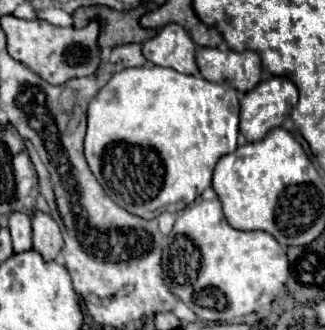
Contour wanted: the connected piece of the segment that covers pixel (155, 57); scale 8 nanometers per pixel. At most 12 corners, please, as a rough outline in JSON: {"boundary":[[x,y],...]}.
{"boundary":[[178,24],[142,44],[156,66],[200,76],[196,44]]}

